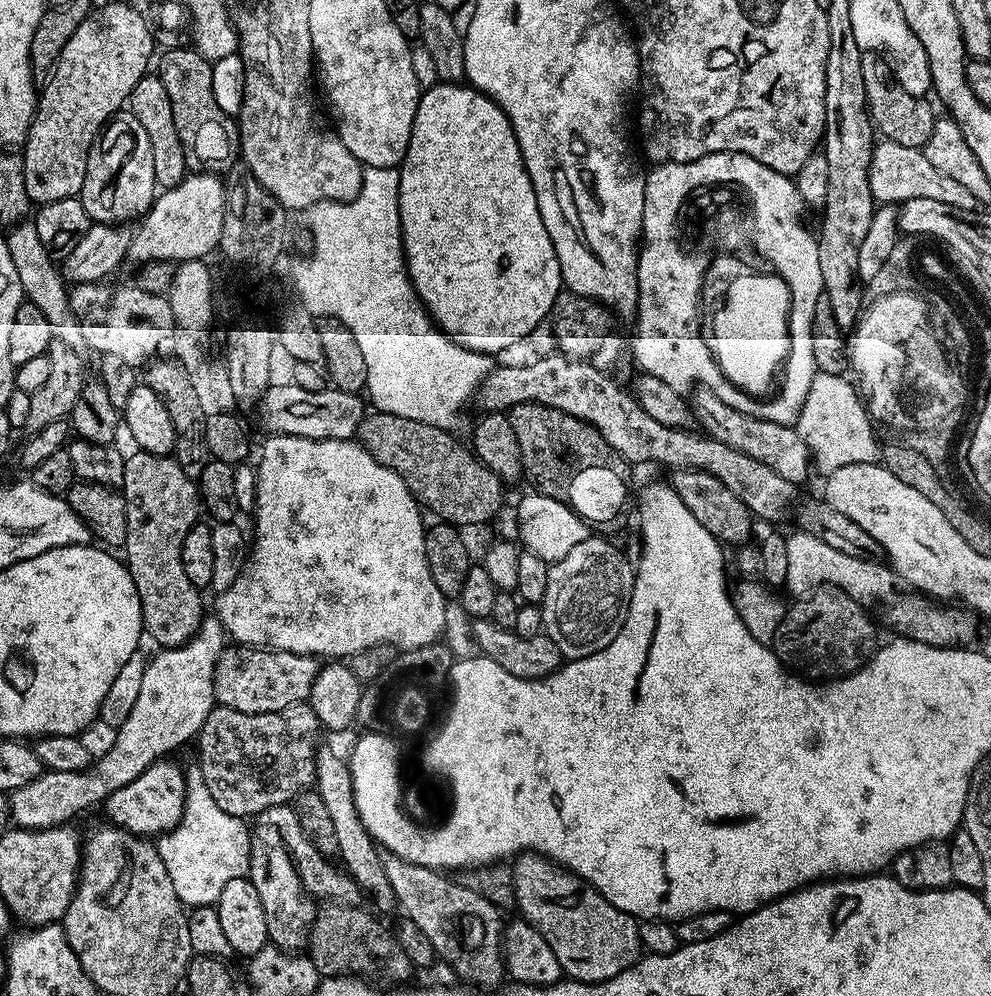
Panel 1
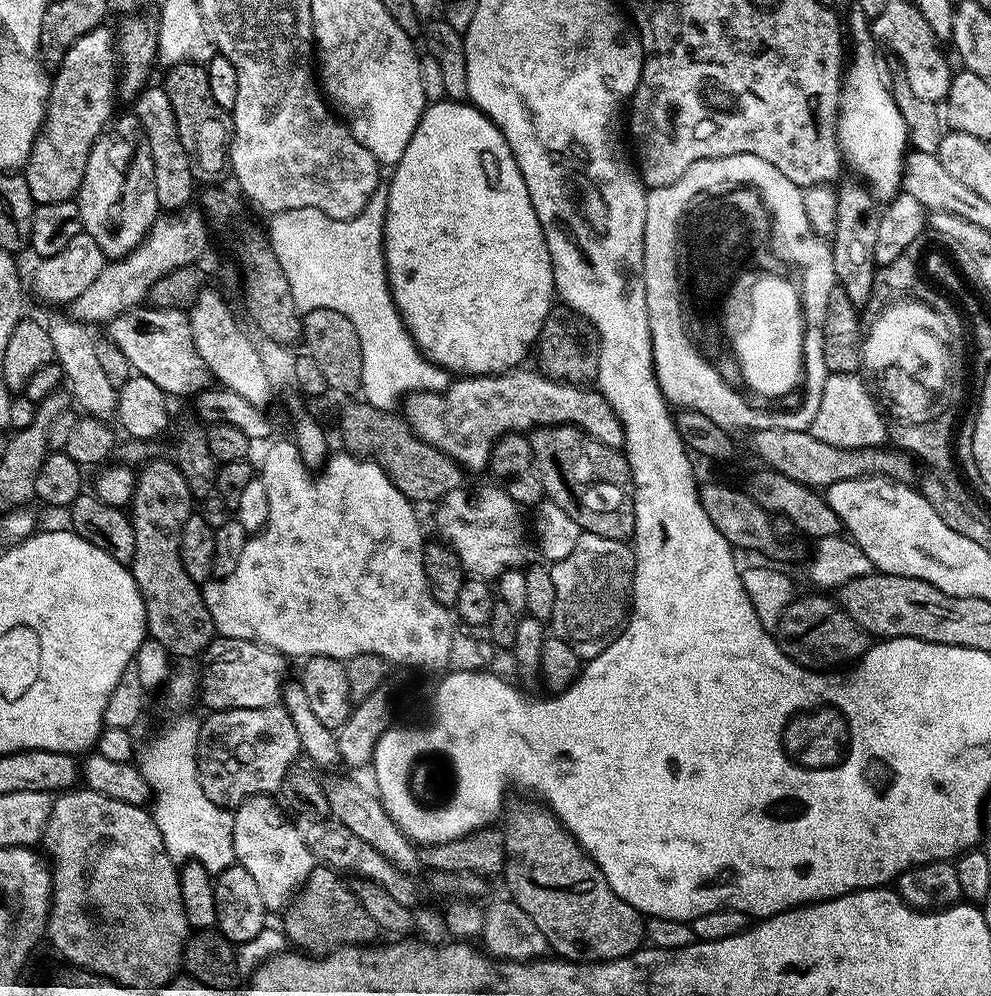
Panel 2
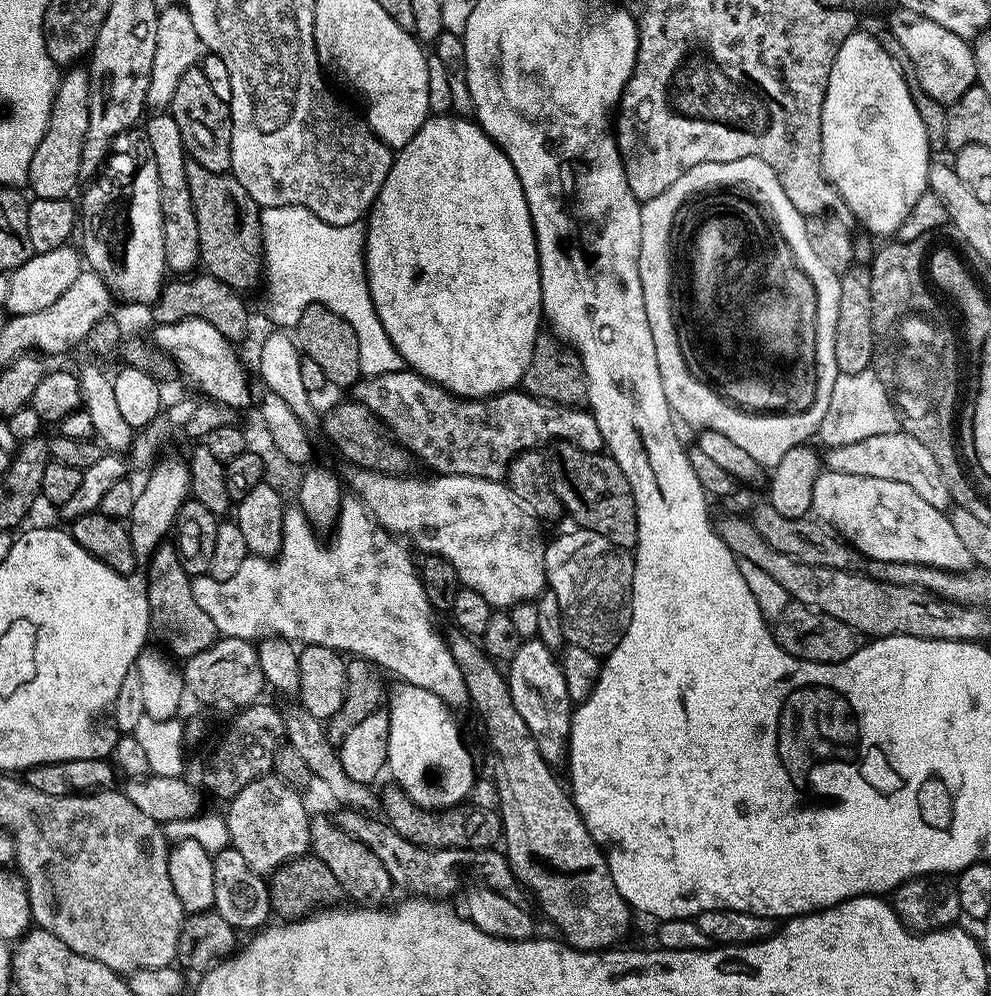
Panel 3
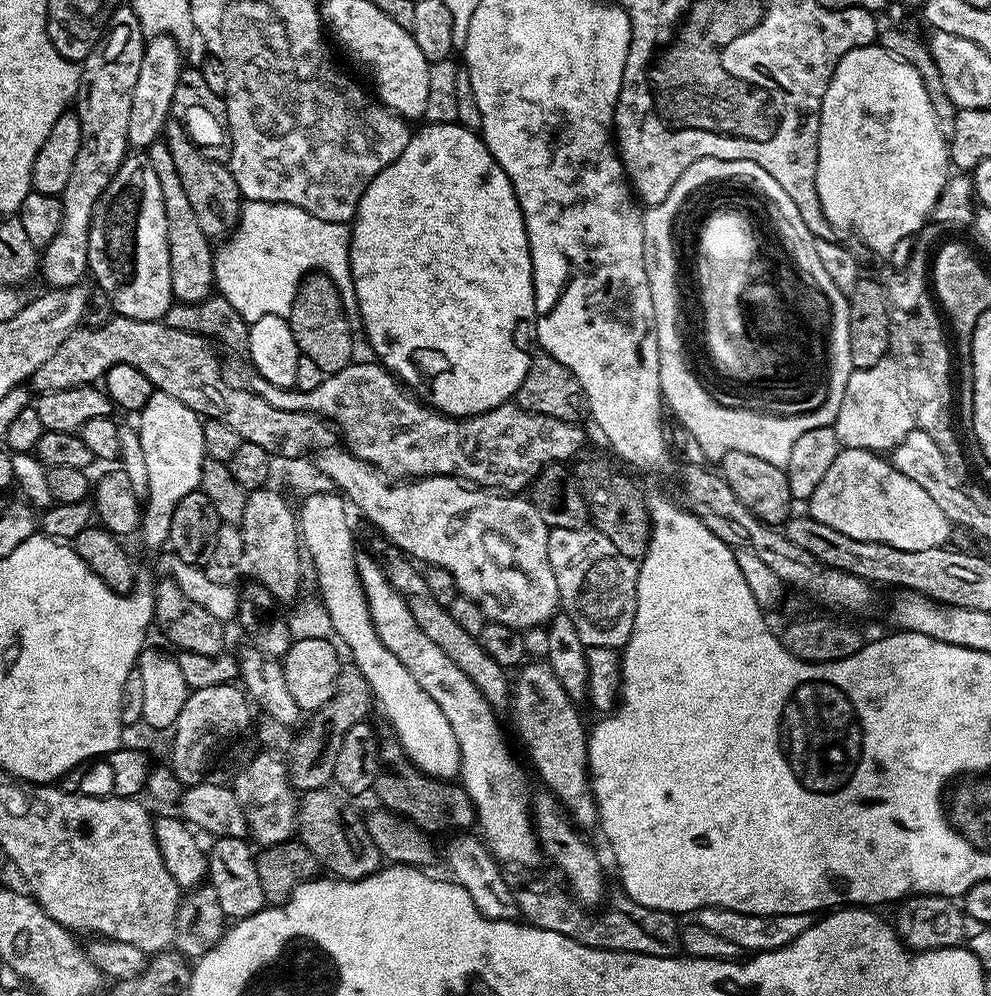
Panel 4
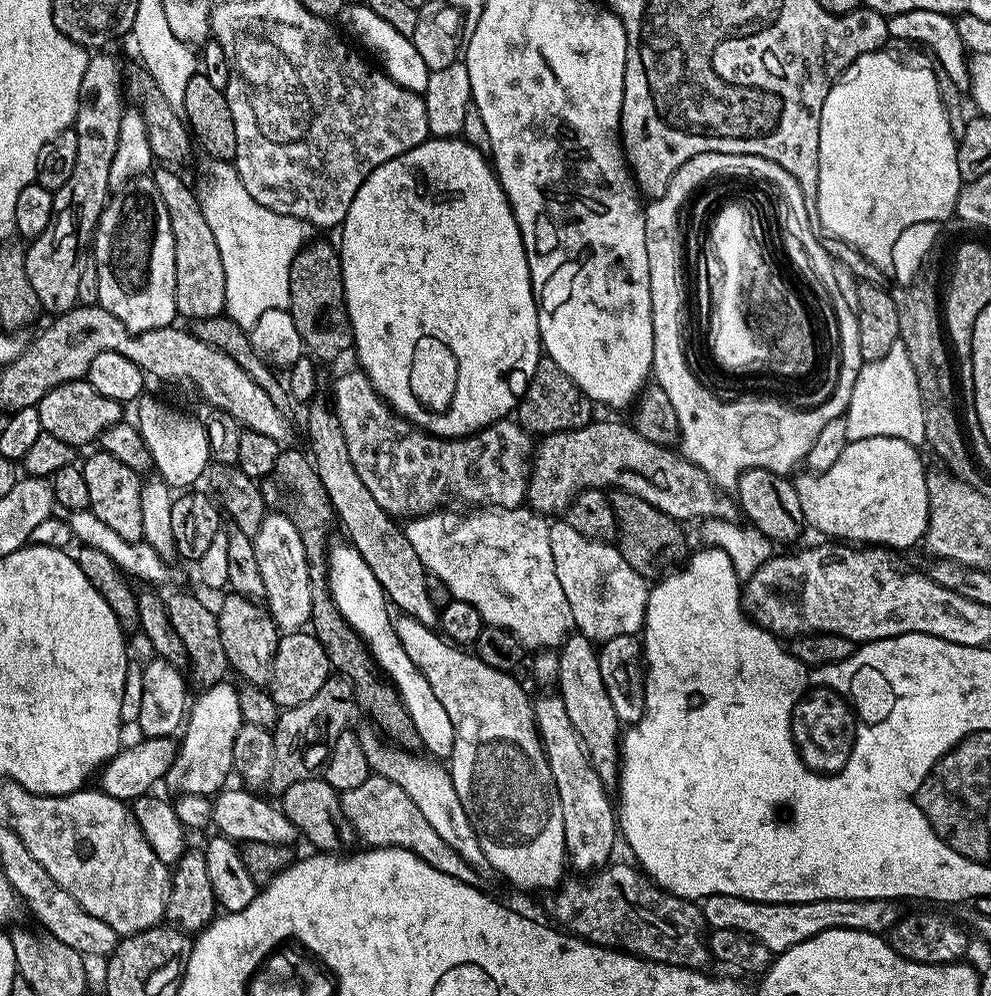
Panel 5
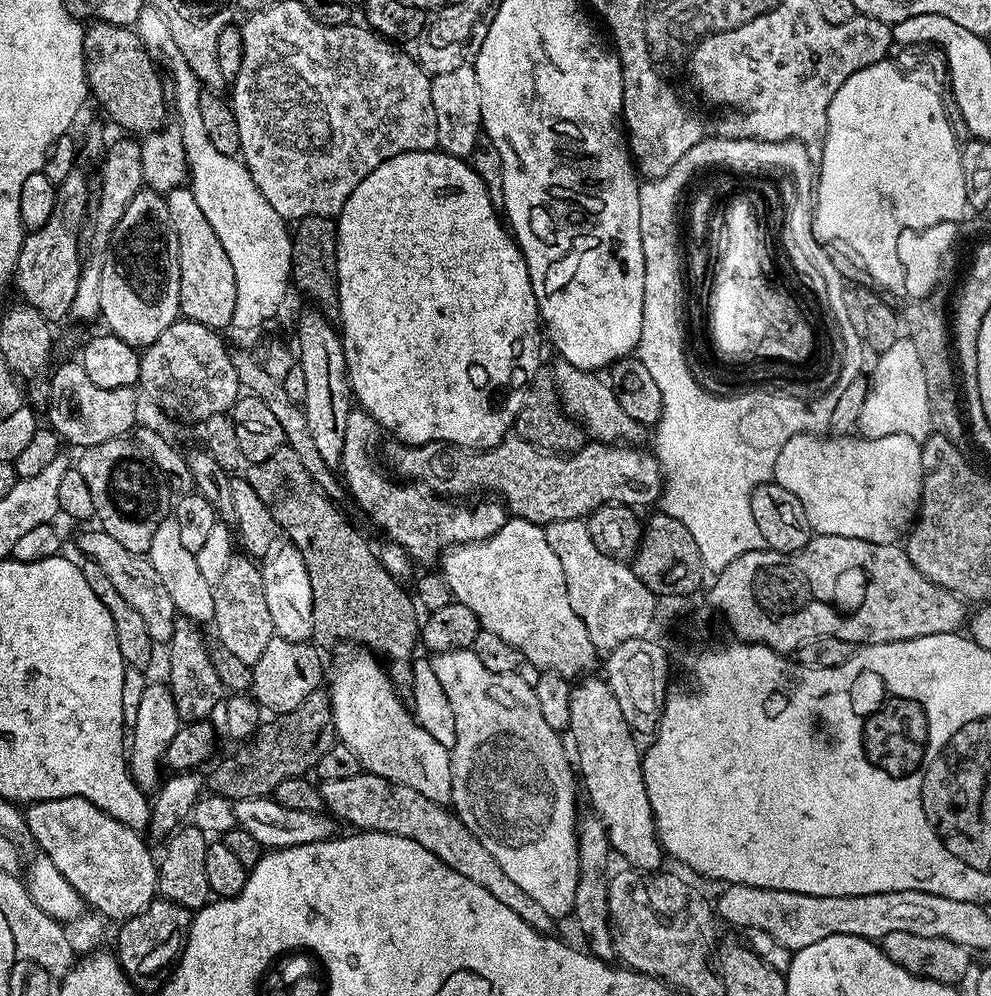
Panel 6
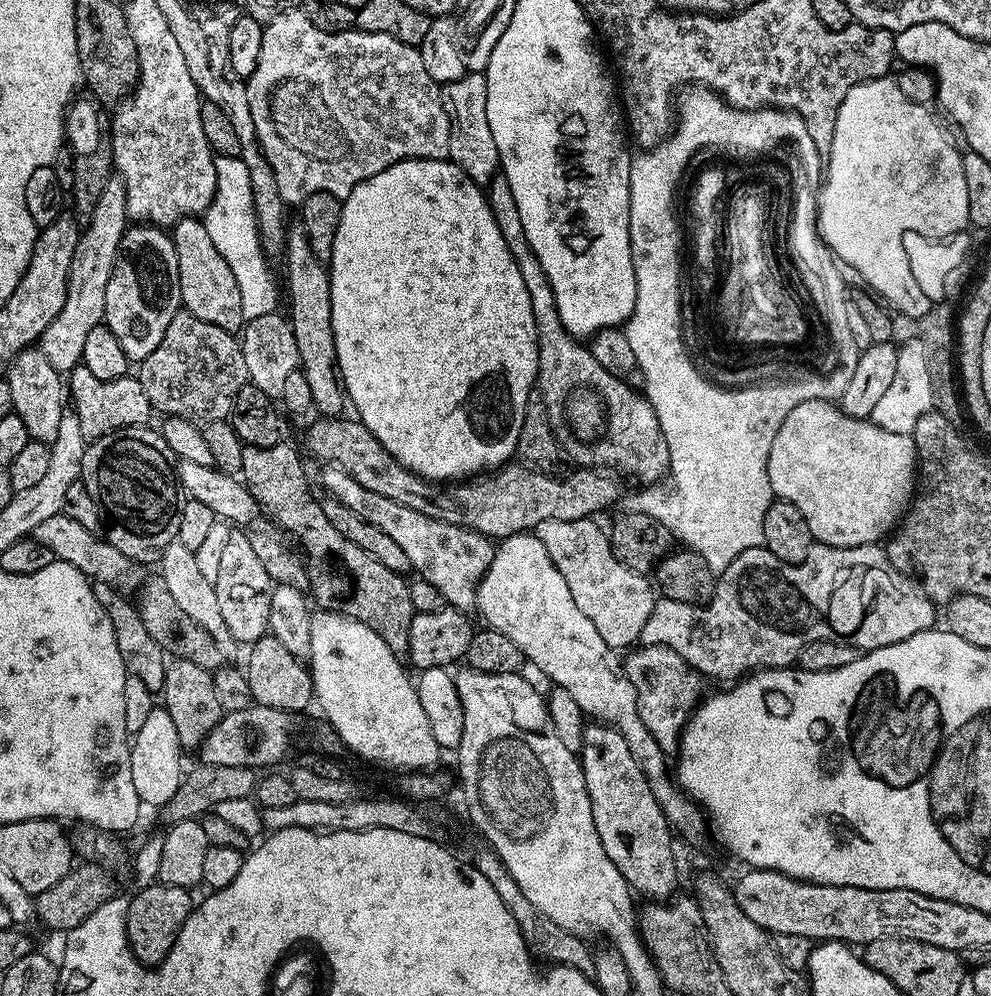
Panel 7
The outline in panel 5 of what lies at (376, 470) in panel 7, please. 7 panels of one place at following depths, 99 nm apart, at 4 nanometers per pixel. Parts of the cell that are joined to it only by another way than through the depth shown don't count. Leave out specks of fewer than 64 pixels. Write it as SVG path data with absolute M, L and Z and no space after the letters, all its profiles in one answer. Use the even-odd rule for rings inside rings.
M596 418L591 424L582 426L578 430L554 432L551 436L543 437L535 445L530 457L527 507L541 514L563 513L572 505L572 499L587 488L629 492L642 498L642 502L650 502L650 506L662 510L662 514L666 514L671 520L677 522L732 520L738 512L737 501L727 491L717 488L715 482L701 468L694 466L694 462L690 462L679 451L673 450L671 447L655 444L642 438L642 434L638 434L631 423L624 421L623 424L620 420Z

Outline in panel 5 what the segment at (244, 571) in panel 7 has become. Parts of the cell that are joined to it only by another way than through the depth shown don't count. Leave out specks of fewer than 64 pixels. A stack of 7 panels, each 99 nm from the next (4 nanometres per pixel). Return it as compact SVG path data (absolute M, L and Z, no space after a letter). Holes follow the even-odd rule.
M228 594L228 597L221 602L220 608L218 607L216 621L220 627L222 646L226 649L226 658L231 669L240 674L241 681L261 686L267 685L274 666L276 647L281 638L281 633L272 617L257 601Z

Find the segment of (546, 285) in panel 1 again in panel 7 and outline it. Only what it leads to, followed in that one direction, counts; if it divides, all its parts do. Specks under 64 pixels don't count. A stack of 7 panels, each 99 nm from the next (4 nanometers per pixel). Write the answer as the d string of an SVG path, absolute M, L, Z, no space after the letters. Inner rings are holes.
M403 160L386 170L382 174L374 174L374 178L366 178L342 202L342 214L338 222L338 230L334 234L334 246L332 247L332 258L328 268L330 278L330 306L332 307L332 325L334 326L334 346L336 347L336 361L340 367L340 377L344 380L347 399L356 407L355 415L361 424L390 450L402 466L414 470L420 476L425 476L427 480L437 482L459 482L465 478L475 478L481 474L487 474L497 468L504 467L517 455L518 434L522 430L524 421L524 411L528 395L534 391L536 384L536 371L538 370L538 342L536 341L536 327L534 326L534 314L530 306L530 294L526 290L526 282L522 282L522 274L518 270L518 262L514 262L514 254L510 254L510 246L506 246L506 238L502 238L502 230L498 230L498 222L494 222L494 214L488 205L488 197L485 189L481 185L474 183L457 164L451 160Z

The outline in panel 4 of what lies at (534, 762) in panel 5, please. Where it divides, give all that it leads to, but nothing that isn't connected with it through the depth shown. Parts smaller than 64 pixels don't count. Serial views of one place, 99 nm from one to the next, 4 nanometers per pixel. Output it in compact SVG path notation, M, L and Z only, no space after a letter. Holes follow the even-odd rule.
M371 554L357 555L356 568L360 571L360 585L364 588L370 618L378 638L382 638L382 646L386 646L386 650L390 650L390 654L394 654L394 658L414 674L414 682L418 682L418 686L438 702L442 714L446 714L446 722L450 722L450 730L454 730L454 738L458 738L458 780L474 802L478 832L488 845L488 851L508 866L538 863L542 860L542 853L540 841L536 839L532 810L534 796L528 793L524 768L516 761L500 729L497 709L481 694L478 686L462 674L462 670L458 670L458 666L454 666L454 662L450 662L450 658L446 658L446 654L442 654L442 650L434 646L422 630L418 630L418 622L414 622L414 614L410 614L410 606L406 606L402 594L390 586L379 560Z

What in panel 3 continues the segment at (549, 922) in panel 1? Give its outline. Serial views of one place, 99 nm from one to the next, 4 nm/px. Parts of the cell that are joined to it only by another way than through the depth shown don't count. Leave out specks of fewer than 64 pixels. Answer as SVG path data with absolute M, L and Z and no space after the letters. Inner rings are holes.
M459 630L447 633L448 649L462 670L471 707L476 707L480 720L484 723L484 736L488 739L488 764L492 767L492 780L496 783L496 800L500 803L498 815L504 831L502 833L502 851L508 857L512 874L520 887L529 897L536 899L544 916L557 928L565 944L577 948L579 952L602 952L611 950L621 943L632 924L633 909L618 894L614 878L610 878L610 866L604 856L604 849L594 842L586 822L578 814L569 789L555 776L553 765L547 764L532 740L522 714L514 710L510 698L507 675L501 665L485 654L483 647L473 637Z

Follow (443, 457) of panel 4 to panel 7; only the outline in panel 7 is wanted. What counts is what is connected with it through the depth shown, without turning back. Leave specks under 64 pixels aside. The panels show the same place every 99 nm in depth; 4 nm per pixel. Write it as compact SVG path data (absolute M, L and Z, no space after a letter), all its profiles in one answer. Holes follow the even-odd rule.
M324 464L321 467L319 487L327 495L346 502L350 510L354 510L366 522L378 526L378 530L390 534L390 538L402 546L406 558L410 558L412 572L419 579L431 582L433 586L438 586L438 590L442 590L445 605L466 613L476 608L476 591L480 579L486 574L497 549L489 537L480 532L471 532L468 528L459 528L450 522L426 518L426 514L418 514L418 510L402 506L402 502L382 498L382 494L374 494L374 490L358 486L358 482L354 482L354 478L350 478L350 474L346 474L346 470L336 464Z

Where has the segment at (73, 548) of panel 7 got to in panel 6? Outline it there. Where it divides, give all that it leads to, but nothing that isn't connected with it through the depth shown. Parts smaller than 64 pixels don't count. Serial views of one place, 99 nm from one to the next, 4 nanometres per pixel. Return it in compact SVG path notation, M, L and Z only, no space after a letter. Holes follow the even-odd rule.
M102 530L95 531L84 532L77 538L76 544L80 547L81 554L88 556L84 558L91 563L102 566L106 578L110 578L110 582L114 582L114 590L118 590L118 594L122 594L122 598L126 598L126 602L130 602L130 606L134 606L134 610L138 610L138 614L142 614L142 618L146 618L146 630L150 634L153 645L171 645L174 622L178 613L174 606L174 598L170 598L165 584L162 583L162 578L158 578L158 570L154 570L147 555L134 554L134 550L126 550L126 546L122 546L116 539L110 538L110 534L106 534Z

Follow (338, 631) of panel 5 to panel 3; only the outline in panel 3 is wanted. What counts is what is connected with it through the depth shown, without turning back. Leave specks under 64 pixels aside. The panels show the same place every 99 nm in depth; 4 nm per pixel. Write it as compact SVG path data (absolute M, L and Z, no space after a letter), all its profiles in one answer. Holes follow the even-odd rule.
M389 786L378 796L378 804L384 812L383 819L398 834L410 842L414 842L423 848L475 848L483 850L499 845L502 840L504 827L499 815L487 816L480 808L475 808L472 802L456 805L455 808L433 810L430 808L419 808L401 788Z

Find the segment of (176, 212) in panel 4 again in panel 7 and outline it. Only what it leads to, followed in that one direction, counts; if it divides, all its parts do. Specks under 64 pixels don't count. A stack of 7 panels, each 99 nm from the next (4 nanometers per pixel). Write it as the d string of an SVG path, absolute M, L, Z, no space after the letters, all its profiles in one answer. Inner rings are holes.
M195 216L182 218L170 229L174 250L178 258L178 278L180 279L180 302L183 311L210 322L222 330L236 334L245 325L242 314L242 297L238 294L238 281L234 278L226 258L218 254L210 233L206 231L203 219Z

